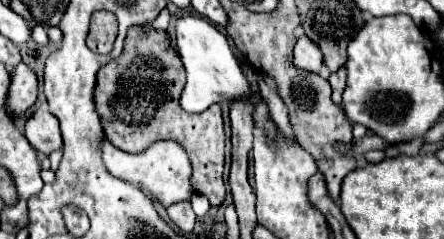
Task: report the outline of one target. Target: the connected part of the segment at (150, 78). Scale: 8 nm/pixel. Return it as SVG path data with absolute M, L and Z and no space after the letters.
M135 25L129 29L123 53L99 69L95 85L95 109L101 117L107 139L125 153L143 153L151 143L173 139L189 155L193 175L193 191L205 195L213 207L225 199L223 183L223 151L225 133L221 107L211 105L205 113L187 113L179 105L185 85L185 69L179 53L171 47L167 31L143 29Z

